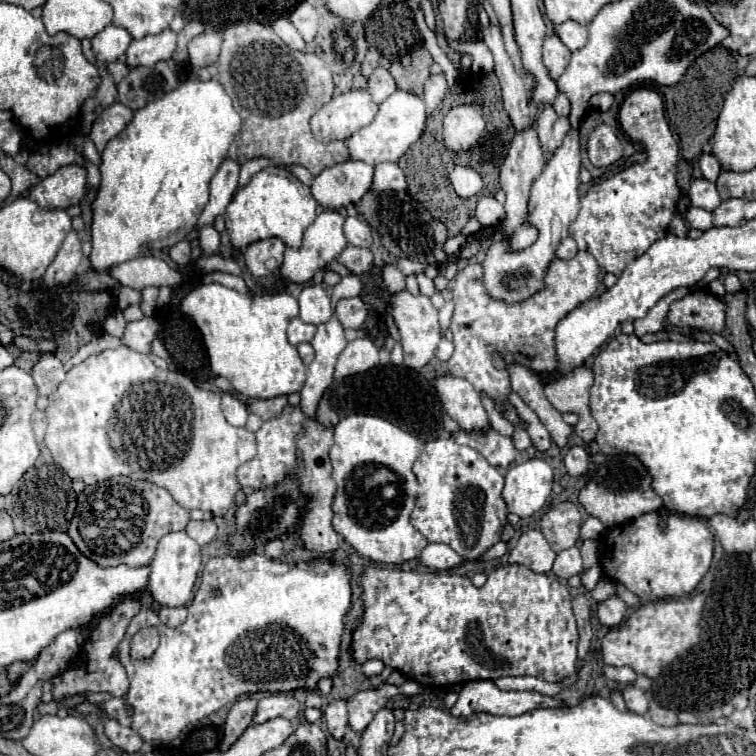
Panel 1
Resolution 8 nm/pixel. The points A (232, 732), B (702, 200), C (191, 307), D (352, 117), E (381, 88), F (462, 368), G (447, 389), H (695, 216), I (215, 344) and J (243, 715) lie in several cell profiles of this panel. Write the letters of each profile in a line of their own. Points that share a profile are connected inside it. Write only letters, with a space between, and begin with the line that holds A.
A J
B
C I
D
E
F
G
H

